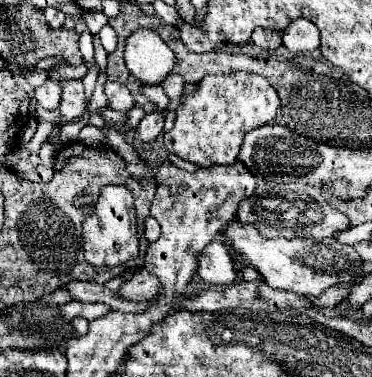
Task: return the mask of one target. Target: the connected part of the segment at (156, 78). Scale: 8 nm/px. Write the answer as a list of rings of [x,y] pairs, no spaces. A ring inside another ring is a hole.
[[[150,28],[134,30],[124,48],[124,62],[128,72],[140,82],[150,86],[162,86],[176,64],[176,54]]]

